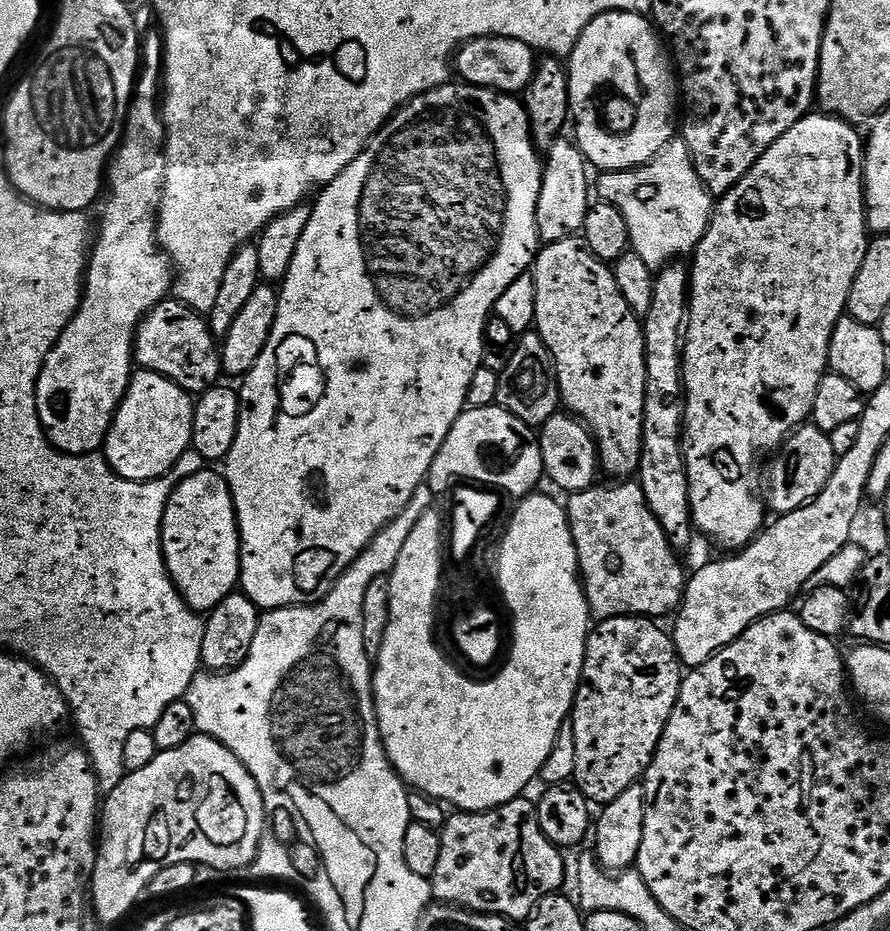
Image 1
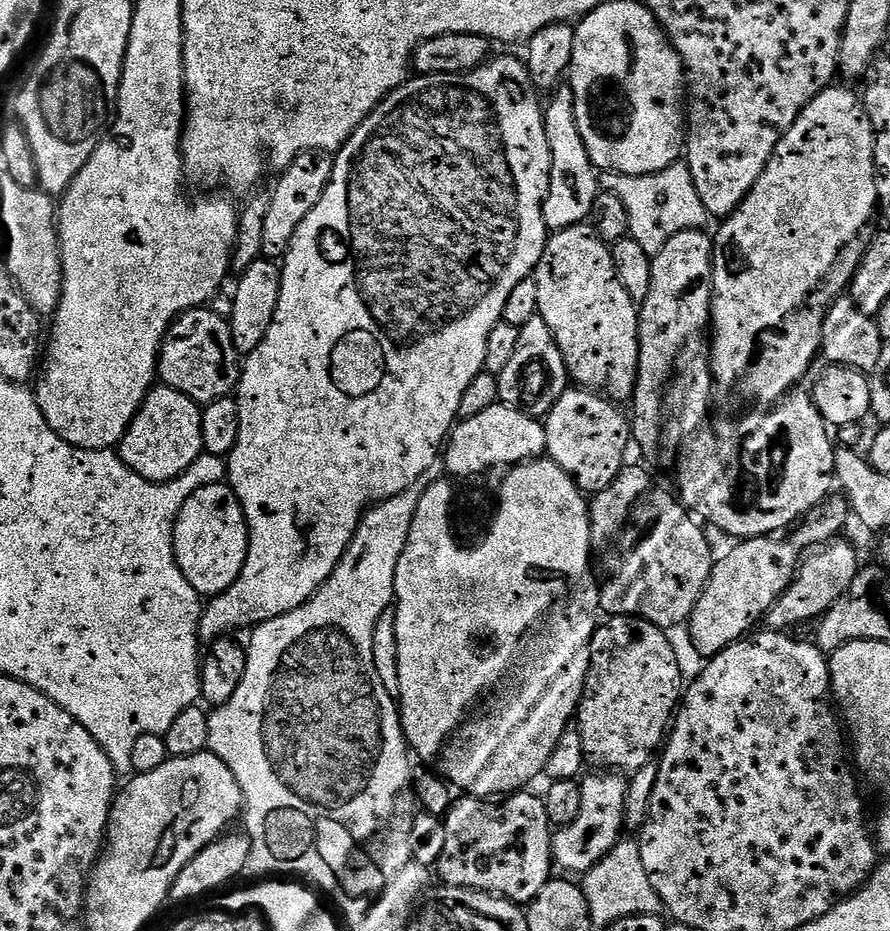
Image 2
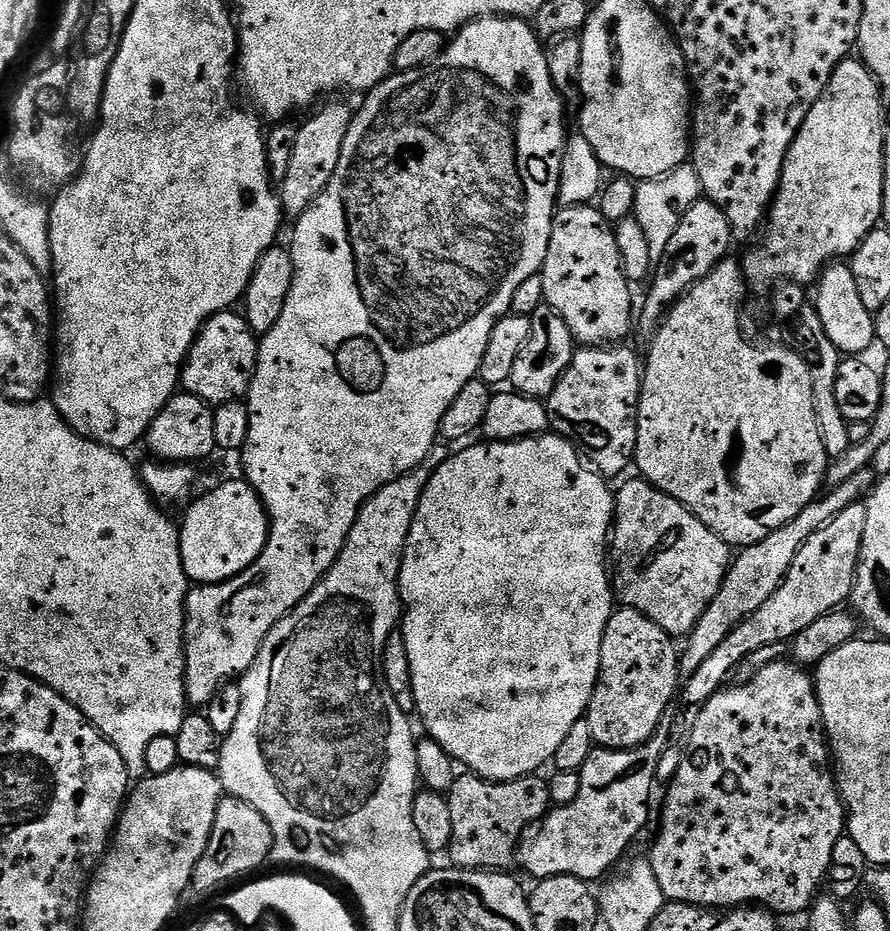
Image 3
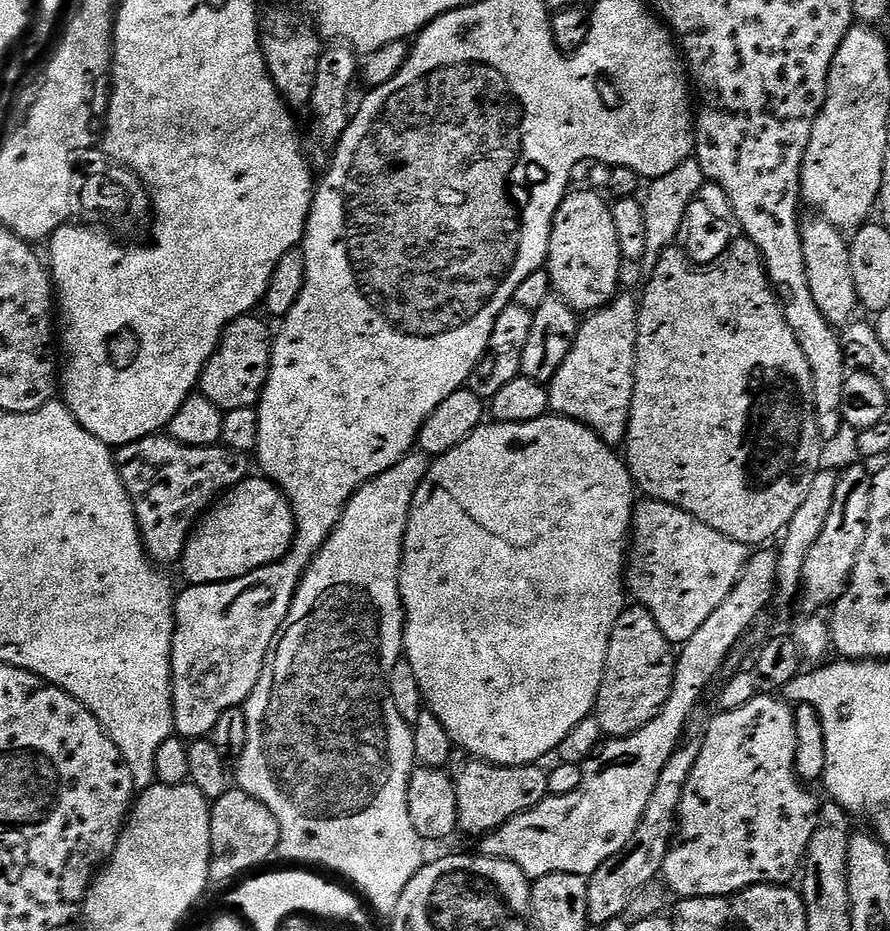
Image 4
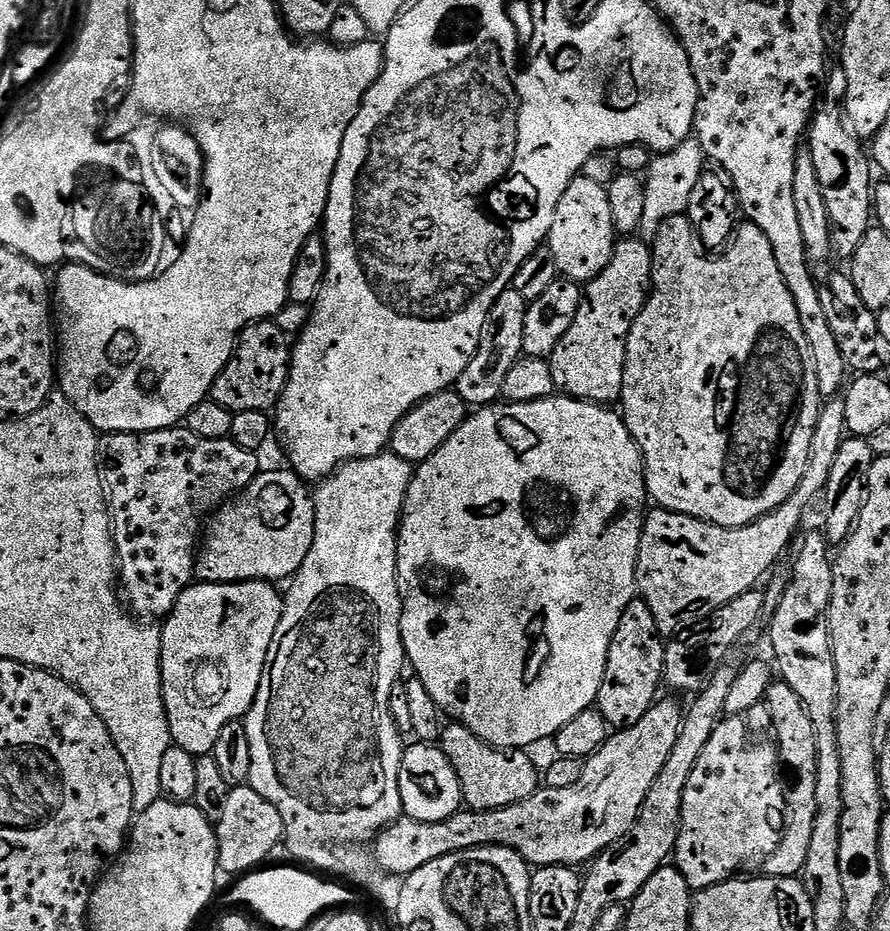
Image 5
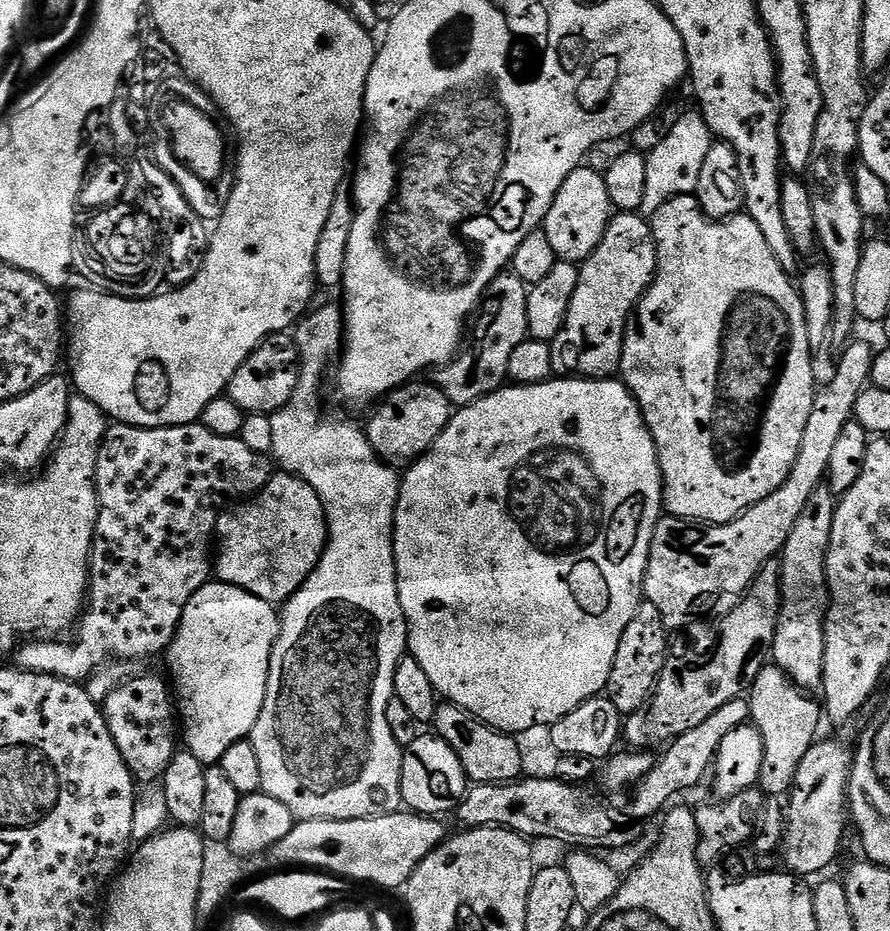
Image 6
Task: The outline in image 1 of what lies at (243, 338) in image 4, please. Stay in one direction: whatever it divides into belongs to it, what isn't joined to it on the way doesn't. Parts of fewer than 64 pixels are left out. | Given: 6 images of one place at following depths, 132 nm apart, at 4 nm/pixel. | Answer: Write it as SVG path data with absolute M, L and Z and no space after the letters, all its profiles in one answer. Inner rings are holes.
M175 298L164 300L145 314L136 328L134 360L143 371L162 374L170 378L179 388L185 388L189 394L203 394L221 383L220 350L217 337L213 336L207 319L193 308L187 308L183 302Z

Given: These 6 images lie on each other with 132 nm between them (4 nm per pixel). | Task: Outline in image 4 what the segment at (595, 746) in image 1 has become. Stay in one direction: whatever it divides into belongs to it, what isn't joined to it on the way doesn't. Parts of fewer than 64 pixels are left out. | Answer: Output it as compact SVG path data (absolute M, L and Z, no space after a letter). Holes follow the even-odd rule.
M625 607L612 627L604 677L596 695L594 715L605 737L629 736L654 719L670 694L675 669L673 645L658 630L658 622L644 608Z

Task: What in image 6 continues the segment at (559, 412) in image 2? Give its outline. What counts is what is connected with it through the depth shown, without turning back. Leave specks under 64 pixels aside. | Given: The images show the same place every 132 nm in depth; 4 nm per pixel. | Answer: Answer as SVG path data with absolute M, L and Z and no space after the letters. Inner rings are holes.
M621 212L608 221L608 229L594 254L579 265L578 290L574 290L574 302L570 302L570 314L562 330L550 342L552 345L552 371L557 377L602 380L617 375L624 332L632 319L637 304L656 278L656 243L651 223L635 212Z

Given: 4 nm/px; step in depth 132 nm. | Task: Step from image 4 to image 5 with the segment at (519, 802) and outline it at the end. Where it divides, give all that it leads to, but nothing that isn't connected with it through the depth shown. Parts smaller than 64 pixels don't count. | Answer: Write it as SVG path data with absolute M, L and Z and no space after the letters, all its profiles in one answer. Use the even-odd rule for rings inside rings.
M449 723L440 735L438 747L446 754L446 758L450 758L454 774L458 774L458 782L462 786L463 803L473 812L514 806L539 792L542 787L541 769L536 769L527 751L490 746L464 724Z

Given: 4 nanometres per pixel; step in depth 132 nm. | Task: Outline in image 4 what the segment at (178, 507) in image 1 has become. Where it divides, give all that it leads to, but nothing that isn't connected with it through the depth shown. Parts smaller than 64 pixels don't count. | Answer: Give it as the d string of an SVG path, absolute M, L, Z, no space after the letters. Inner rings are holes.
M253 475L224 493L215 507L200 517L184 547L184 576L189 585L224 584L281 560L292 550L295 537L296 519L284 493L263 475Z

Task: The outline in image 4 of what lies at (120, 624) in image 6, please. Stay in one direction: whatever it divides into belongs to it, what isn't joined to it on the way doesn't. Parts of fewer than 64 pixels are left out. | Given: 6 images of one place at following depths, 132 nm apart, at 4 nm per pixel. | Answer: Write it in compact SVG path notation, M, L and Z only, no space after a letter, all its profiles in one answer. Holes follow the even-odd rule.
M167 434L147 436L138 442L119 445L115 449L114 459L118 474L122 478L122 486L126 486L126 494L130 494L130 502L134 506L144 550L148 553L148 559L160 566L172 564L175 560L177 563L183 557L188 537L192 535L192 530L200 517L209 511L224 493L250 476L249 457L245 453L235 452L223 446L211 448L186 446Z

